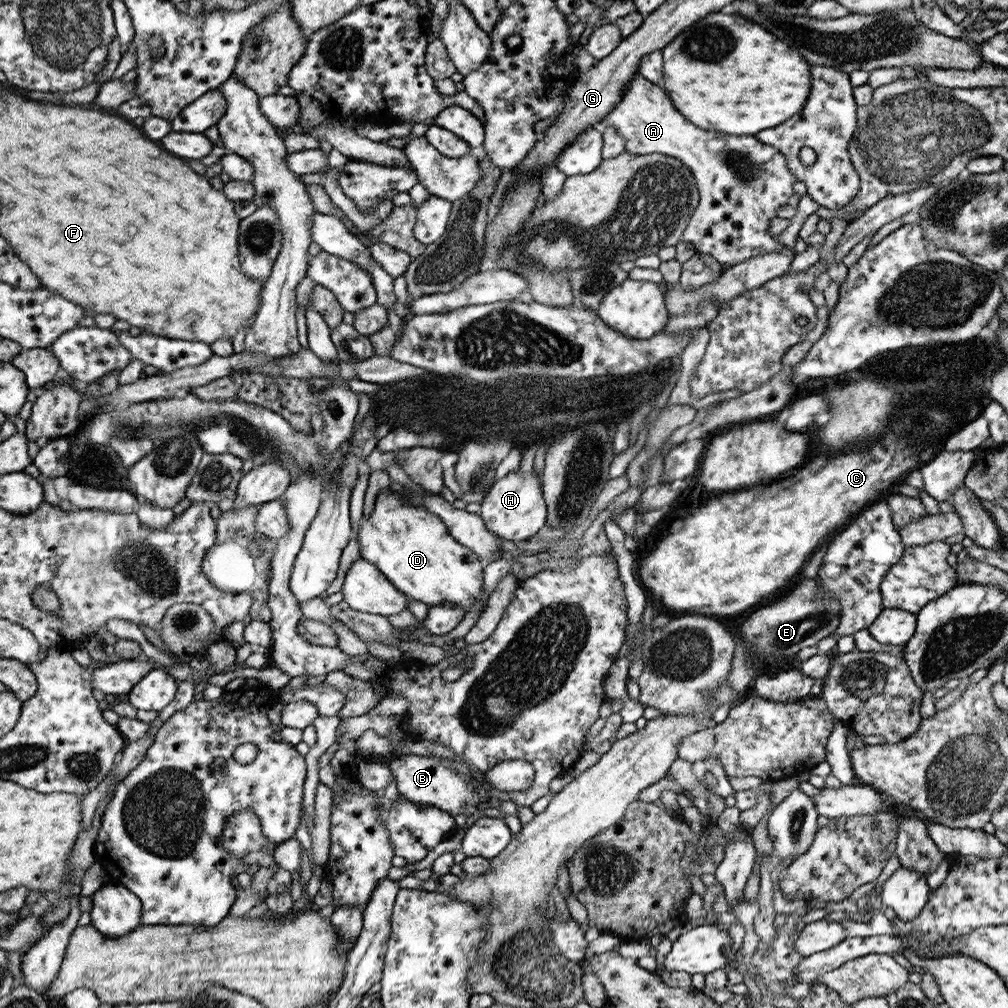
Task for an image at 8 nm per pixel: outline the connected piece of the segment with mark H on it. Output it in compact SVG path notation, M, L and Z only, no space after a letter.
M521 467L495 481L484 494L479 512L486 529L515 544L537 535L546 524L548 514L547 503L543 499L543 489L540 489L540 486L542 478L539 478L534 470L523 470Z

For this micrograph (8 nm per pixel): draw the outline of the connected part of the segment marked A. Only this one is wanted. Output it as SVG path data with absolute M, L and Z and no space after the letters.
M639 73L635 74L635 78L626 87L623 100L593 128L604 130L612 127L619 130L626 139L626 150L629 153L665 154L682 161L691 170L696 179L696 187L700 191L700 200L688 226L681 234L681 240L690 242L697 252L709 254L716 262L731 267L760 254L778 252L783 247L780 235L768 233L768 224L782 207L788 205L788 199L795 194L793 188L797 178L787 167L785 156L778 149L760 142L755 135L720 134L716 130L702 130L690 124L674 108L674 103L670 102L670 97L662 87L639 76Z

